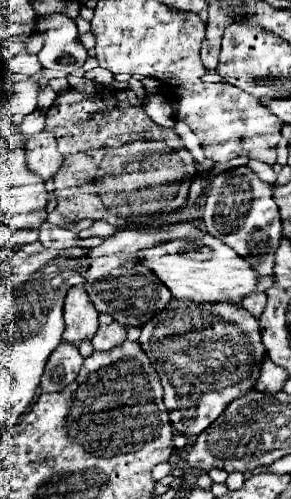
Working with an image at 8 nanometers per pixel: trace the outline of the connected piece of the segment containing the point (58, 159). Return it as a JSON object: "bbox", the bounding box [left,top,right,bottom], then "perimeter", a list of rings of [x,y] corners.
{"bbox":[25,130,63,180],"perimeter":[[[41,130],[31,138],[27,138],[25,158],[27,158],[27,168],[37,176],[41,176],[43,180],[53,178],[63,162],[63,154],[57,152],[55,136],[49,130]]]}

